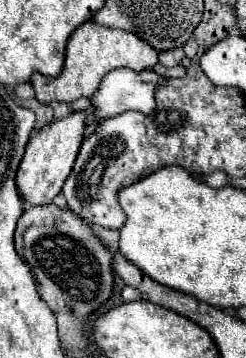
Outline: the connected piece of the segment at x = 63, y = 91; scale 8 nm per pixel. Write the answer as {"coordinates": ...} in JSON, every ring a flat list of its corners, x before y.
{"coordinates":[[90,19,70,35,62,73,58,77,44,77,40,73,34,73,30,77,30,83,40,103,50,103,50,101,72,103,78,97,92,97,94,91,98,91,102,77,112,69,130,67,134,71,144,71,144,69,152,69,156,63,158,63,158,51,154,51,150,43,138,39,138,35,130,31,108,29]]}

